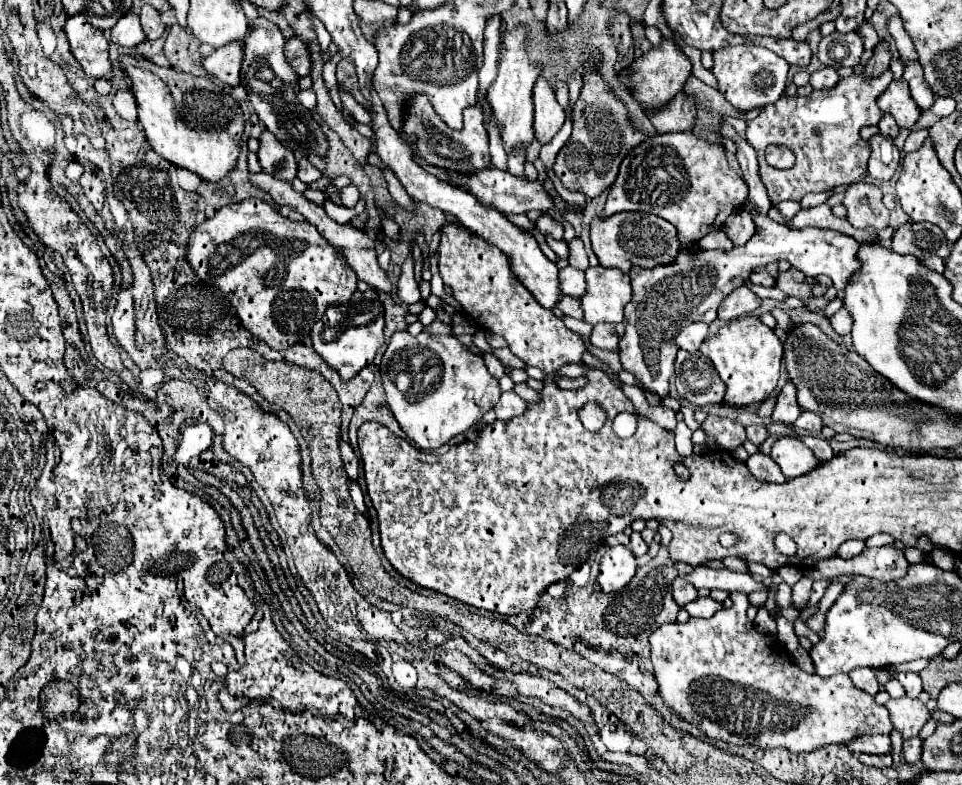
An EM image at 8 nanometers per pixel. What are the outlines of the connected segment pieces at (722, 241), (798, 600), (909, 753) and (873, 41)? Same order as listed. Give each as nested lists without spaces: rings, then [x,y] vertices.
[[[722,229],[704,235],[704,239],[700,239],[698,243],[702,249],[722,249],[722,251],[732,249],[732,241],[726,237],[726,233]]]
[[[806,575],[792,587],[792,601],[796,603],[796,605],[804,605],[806,601],[808,601],[808,597],[810,597],[810,589],[812,589],[812,579],[808,579]]]
[[[918,737],[904,741],[904,761],[906,763],[920,761],[920,745],[922,745],[922,739],[918,739]]]
[[[867,22],[863,23],[860,26],[858,34],[863,40],[864,48],[866,49],[875,47],[876,44],[879,42],[879,38],[875,29],[873,28],[871,24]]]

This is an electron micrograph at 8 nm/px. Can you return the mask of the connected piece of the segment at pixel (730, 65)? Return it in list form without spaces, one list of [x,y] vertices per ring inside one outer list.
[[[736,45],[714,51],[712,73],[718,79],[718,91],[740,111],[776,103],[784,95],[788,69],[788,63],[780,55],[756,45]]]

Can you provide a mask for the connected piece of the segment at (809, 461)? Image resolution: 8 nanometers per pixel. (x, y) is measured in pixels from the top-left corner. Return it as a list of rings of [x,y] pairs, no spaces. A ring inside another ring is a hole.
[[[780,437],[774,443],[770,457],[788,479],[804,475],[818,465],[818,459],[812,455],[812,451],[802,441],[792,437]]]

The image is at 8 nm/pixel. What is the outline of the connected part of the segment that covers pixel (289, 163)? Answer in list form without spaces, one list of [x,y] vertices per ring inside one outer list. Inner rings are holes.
[[[262,131],[260,135],[260,147],[258,147],[258,161],[262,165],[262,171],[284,181],[292,181],[296,177],[296,159],[294,153],[288,151],[270,131]]]

